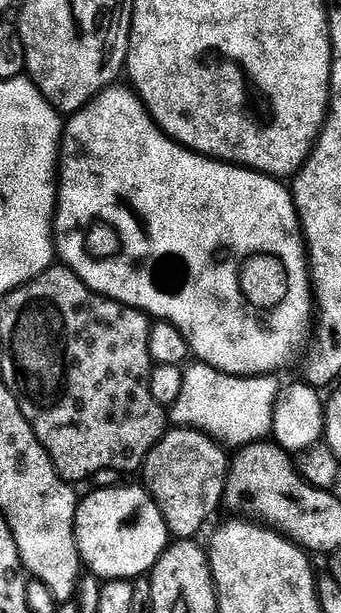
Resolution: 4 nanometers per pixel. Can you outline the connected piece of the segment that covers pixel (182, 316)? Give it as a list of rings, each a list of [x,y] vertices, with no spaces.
[[[113,84],[102,91],[93,102],[71,115],[63,127],[54,215],[54,246],[58,251],[59,261],[73,270],[96,294],[133,306],[153,319],[170,322],[174,328],[178,328],[178,332],[182,332],[182,336],[188,341],[189,351],[195,357],[197,354],[200,357],[197,359],[203,365],[223,370],[226,374],[236,374],[236,354],[244,354],[244,350],[240,350],[240,294],[236,294],[236,258],[240,258],[240,254],[248,254],[248,250],[276,250],[276,254],[284,254],[284,258],[296,258],[296,270],[310,270],[306,246],[301,238],[300,218],[296,215],[296,203],[283,181],[258,174],[254,170],[206,158],[169,138],[156,125],[139,97],[127,85],[120,85]]]

